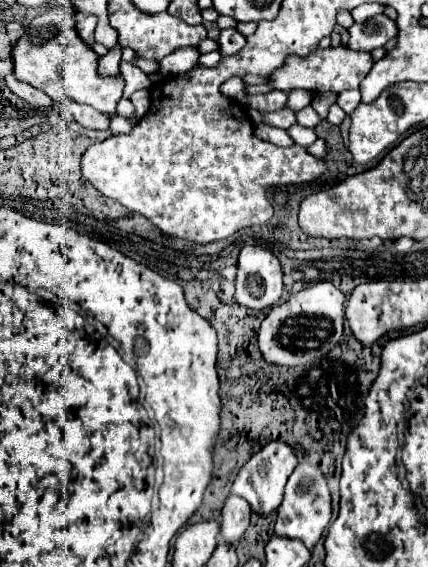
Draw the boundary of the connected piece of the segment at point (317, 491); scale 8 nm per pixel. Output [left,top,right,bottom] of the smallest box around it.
[275,462,331,550]

